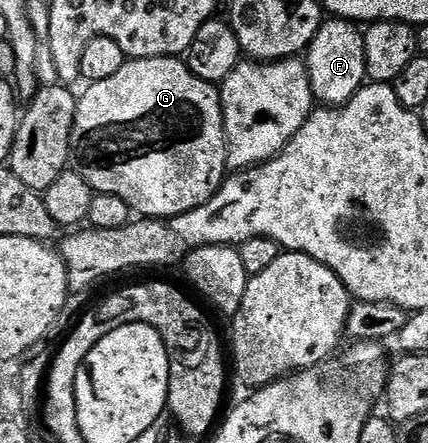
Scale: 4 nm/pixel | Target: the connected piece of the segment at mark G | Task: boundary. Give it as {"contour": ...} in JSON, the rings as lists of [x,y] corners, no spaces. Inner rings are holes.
{"contour":[[[137,57],[129,59],[121,67],[121,71],[117,71],[117,75],[111,76],[110,79],[92,81],[86,88],[83,97],[81,93],[75,107],[75,118],[71,128],[70,160],[73,162],[74,172],[79,173],[81,179],[85,179],[85,183],[89,183],[89,187],[95,193],[108,193],[125,199],[125,203],[129,203],[131,210],[138,214],[140,218],[166,219],[201,207],[223,186],[223,182],[229,173],[227,136],[223,130],[223,98],[220,90],[214,84],[198,78],[190,70],[186,60],[179,57]]]}

